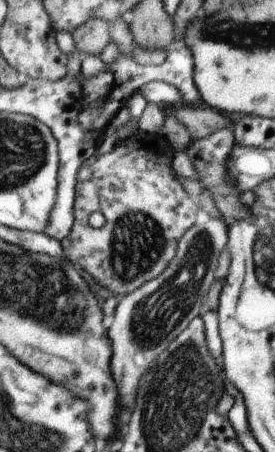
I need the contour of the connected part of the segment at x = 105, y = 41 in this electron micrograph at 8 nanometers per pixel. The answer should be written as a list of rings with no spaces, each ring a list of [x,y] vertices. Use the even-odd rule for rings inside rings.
[[[90,19],[88,23],[81,25],[73,36],[77,49],[81,55],[95,55],[101,57],[112,41],[110,35],[111,23],[103,19]]]

